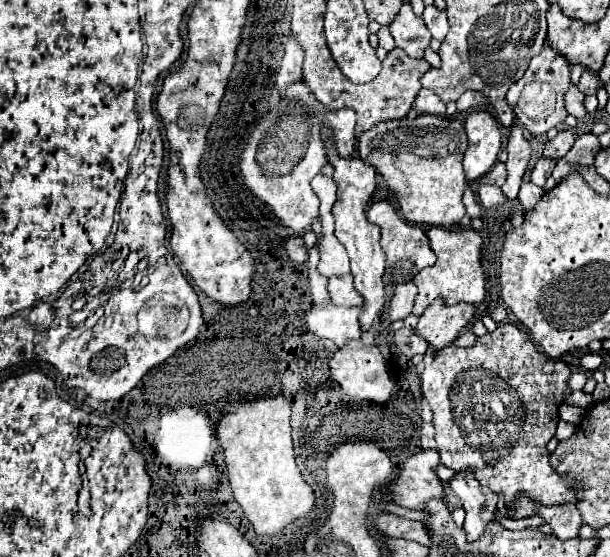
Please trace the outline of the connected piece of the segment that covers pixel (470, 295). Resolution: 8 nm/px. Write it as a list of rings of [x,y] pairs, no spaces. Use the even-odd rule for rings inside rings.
[[[431,227],[427,231],[427,237],[431,241],[431,249],[437,255],[435,265],[423,269],[413,277],[419,295],[415,299],[413,313],[421,315],[427,305],[443,297],[449,305],[465,301],[471,305],[479,305],[485,301],[485,271],[481,263],[481,251],[483,251],[483,237],[475,229],[445,229],[445,227]]]

